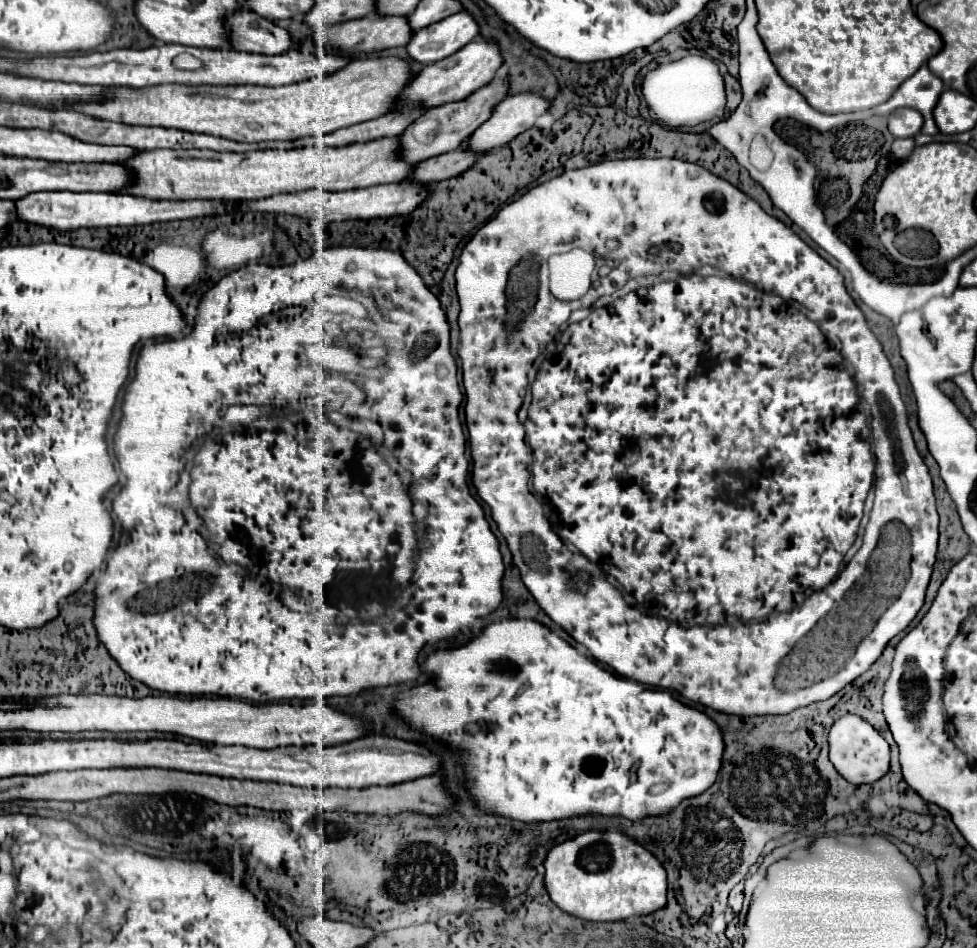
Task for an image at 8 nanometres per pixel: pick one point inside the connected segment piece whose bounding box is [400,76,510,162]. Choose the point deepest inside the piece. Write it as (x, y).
(441, 129)

